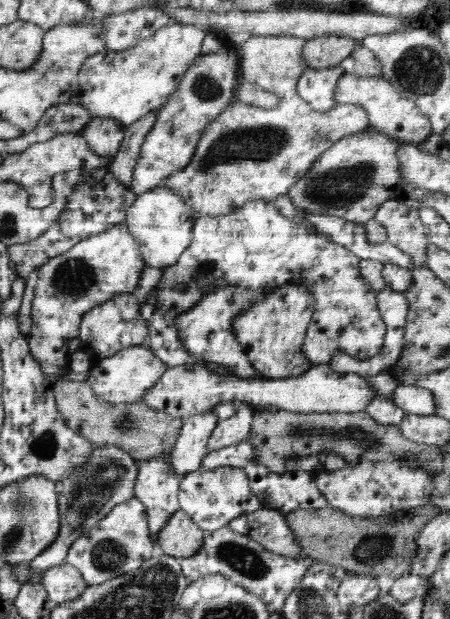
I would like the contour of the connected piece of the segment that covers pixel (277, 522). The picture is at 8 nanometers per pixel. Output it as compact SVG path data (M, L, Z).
M260 510L235 517L228 528L239 535L247 535L259 543L265 550L284 555L290 559L301 558L301 548L286 524L285 516L277 510Z

